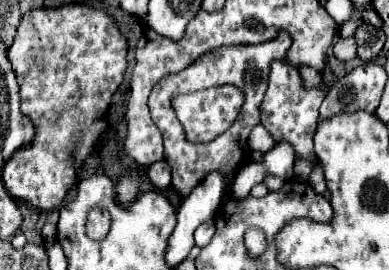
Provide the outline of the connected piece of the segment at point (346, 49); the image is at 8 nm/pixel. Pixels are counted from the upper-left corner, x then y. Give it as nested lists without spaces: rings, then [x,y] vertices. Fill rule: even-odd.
[[[354,38],[338,40],[334,44],[334,56],[338,60],[352,60],[352,58],[356,58],[356,42],[354,42]]]

